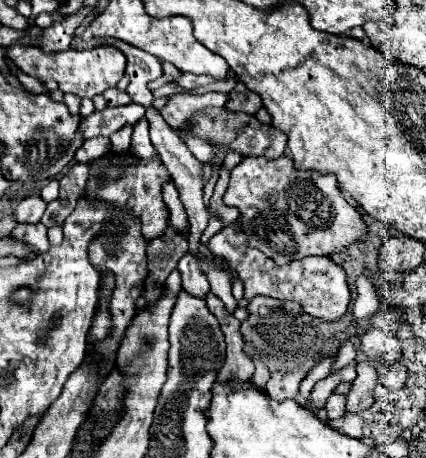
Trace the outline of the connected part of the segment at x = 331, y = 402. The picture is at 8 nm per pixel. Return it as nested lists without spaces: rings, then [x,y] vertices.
[[[332,392],[330,398],[326,400],[326,420],[332,422],[332,420],[344,416],[344,412],[346,412],[346,396]]]

